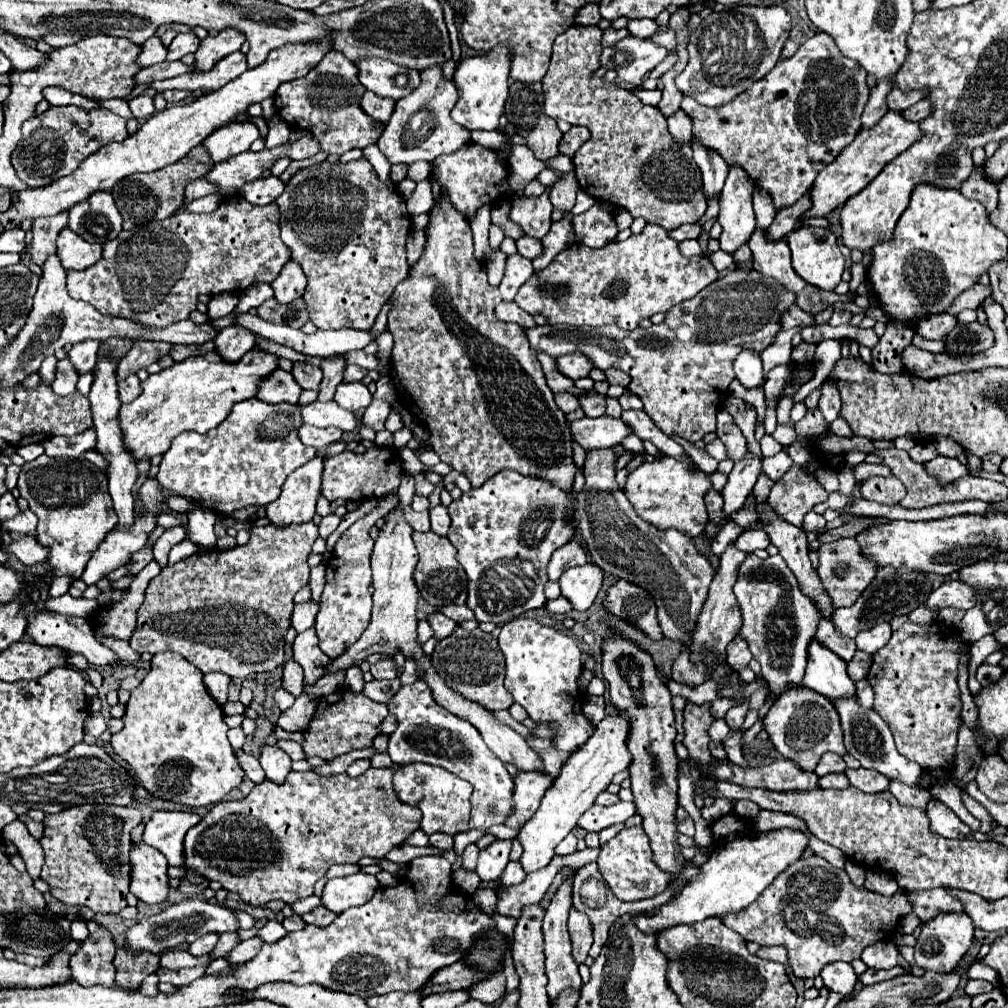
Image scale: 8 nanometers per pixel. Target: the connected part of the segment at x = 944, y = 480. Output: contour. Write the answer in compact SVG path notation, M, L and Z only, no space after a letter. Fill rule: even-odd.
M941 455L927 461L923 467L925 467L927 475L935 477L941 485L955 483L957 479L963 479L969 475L967 465L961 465L957 459L949 459L949 457L941 457Z

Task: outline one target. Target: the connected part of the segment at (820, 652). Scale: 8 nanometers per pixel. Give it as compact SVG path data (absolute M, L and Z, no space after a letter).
M813 639L813 645L809 645L809 663L803 675L803 685L809 689L815 689L817 693L825 695L831 701L857 699L857 687L855 687L855 681L847 673L847 663L841 661L841 657L837 657L835 653L829 653L823 645L817 645L815 639Z

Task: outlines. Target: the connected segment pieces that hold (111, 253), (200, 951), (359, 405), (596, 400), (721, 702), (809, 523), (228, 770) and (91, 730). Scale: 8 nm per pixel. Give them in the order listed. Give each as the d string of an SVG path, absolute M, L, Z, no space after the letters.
M233 195L227 197L227 201L221 201L221 205L209 215L183 209L163 221L121 231L115 239L103 243L103 257L99 263L83 271L67 269L67 289L73 299L91 303L103 315L123 317L147 327L163 329L175 321L189 319L189 313L197 309L199 295L237 293L257 281L271 283L287 261L289 247L279 237L277 205L251 205L241 195Z
M207 933L205 937L199 937L197 941L193 941L187 951L191 955L207 955L209 951L213 951L213 947L217 945L217 941L219 941L217 933Z
M359 381L359 383L339 383L335 391L335 401L339 407L347 411L359 411L365 409L371 403L371 393L369 389Z
M595 389L579 395L579 405L589 417L601 417L605 413L605 405L607 405L605 401L607 401L607 395L597 393Z
M721 697L721 699L717 699L717 701L713 701L711 703L711 713L713 713L713 717L725 717L725 713L731 709L735 705L735 699L733 697Z
M809 511L809 513L805 515L805 521L803 521L803 531L805 531L805 533L811 533L811 531L823 531L825 525L827 525L827 521L825 521L823 515L817 515L817 513Z
M157 653L151 659L151 669L137 689L131 691L123 729L111 735L115 753L129 765L133 779L153 797L181 803L185 807L213 807L223 797L241 785L245 771L239 767L235 751L227 739L227 723L221 705L207 693L203 673L177 653Z
M91 712L87 721L85 721L85 733L93 735L93 737L99 737L105 731L107 731L107 723L105 723L101 712Z

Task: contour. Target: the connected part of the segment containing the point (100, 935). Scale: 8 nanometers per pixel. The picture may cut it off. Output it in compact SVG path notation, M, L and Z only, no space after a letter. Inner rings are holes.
M99 927L81 943L79 951L71 957L73 979L85 987L89 985L113 987L117 975L113 957L115 957L113 935L105 927Z

